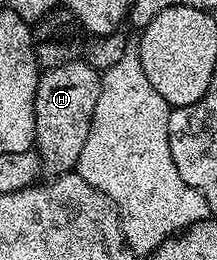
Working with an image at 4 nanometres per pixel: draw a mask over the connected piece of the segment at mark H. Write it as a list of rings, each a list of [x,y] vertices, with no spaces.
[[[72,61],[56,67],[48,67],[40,74],[39,84],[35,90],[35,142],[33,147],[39,156],[44,172],[71,173],[78,168],[81,149],[85,149],[85,140],[89,138],[93,109],[97,109],[100,78],[100,72],[94,71],[85,61]]]

